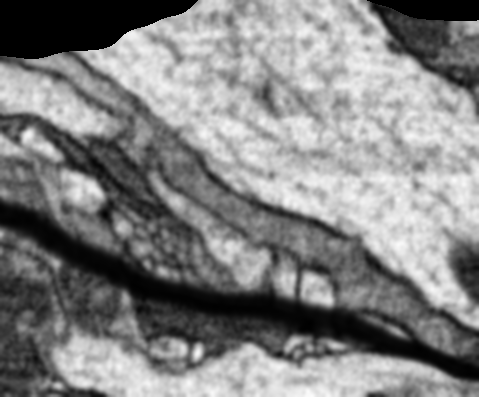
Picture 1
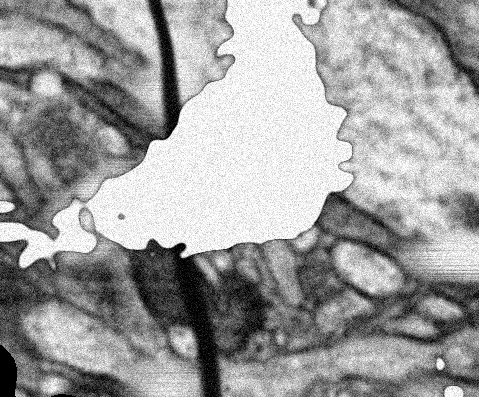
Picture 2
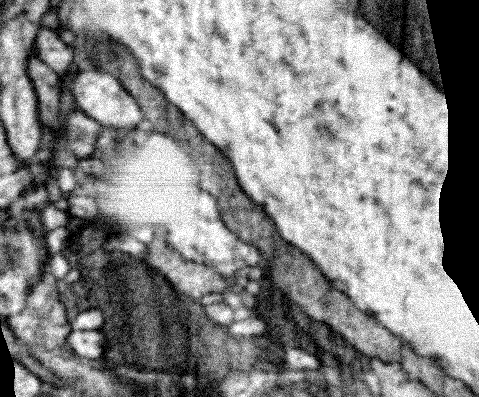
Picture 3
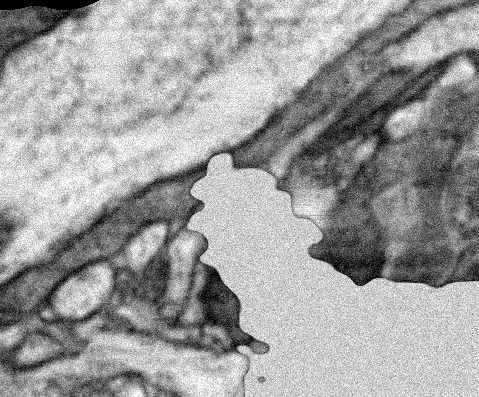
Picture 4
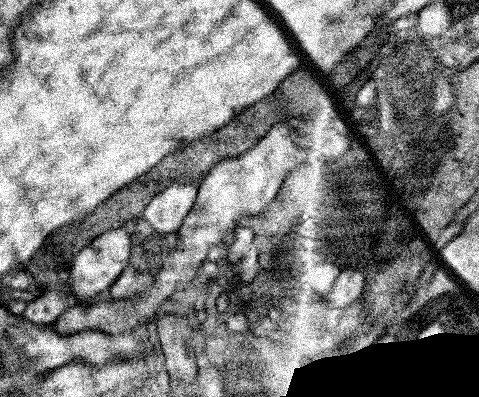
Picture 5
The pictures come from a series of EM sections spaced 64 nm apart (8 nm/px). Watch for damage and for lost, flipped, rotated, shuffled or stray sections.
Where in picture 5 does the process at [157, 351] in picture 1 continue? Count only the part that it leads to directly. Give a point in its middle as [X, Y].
[350, 284]

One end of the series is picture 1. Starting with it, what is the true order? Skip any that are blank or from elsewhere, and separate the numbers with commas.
1, 4, 2, 3, 5

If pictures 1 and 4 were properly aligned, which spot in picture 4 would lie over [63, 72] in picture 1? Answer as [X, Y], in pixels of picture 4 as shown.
[433, 9]

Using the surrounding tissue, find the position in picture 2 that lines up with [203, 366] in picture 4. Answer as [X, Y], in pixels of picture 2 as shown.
[274, 373]

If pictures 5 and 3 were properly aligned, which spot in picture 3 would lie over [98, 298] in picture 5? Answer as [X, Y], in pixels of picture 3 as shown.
[68, 100]

